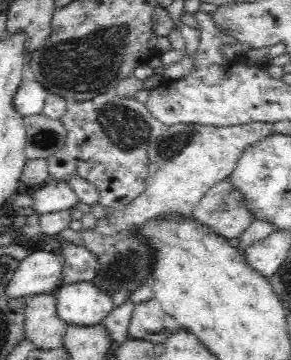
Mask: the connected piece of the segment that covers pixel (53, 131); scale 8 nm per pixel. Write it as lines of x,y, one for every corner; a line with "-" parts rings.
43,112
24,118
26,123
25,155
28,159
47,159
65,147
67,132
61,120
49,119

